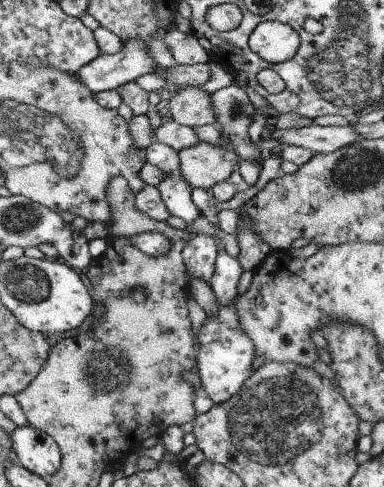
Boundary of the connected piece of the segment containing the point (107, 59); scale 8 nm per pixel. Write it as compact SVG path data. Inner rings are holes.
M130 38L122 43L120 52L98 55L70 76L84 84L84 88L88 87L90 92L97 93L134 81L142 74L152 74L157 67L148 56L145 42Z

